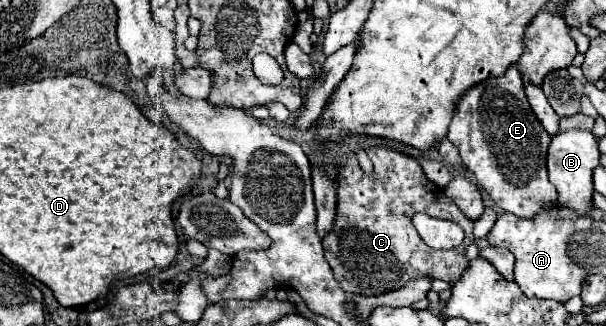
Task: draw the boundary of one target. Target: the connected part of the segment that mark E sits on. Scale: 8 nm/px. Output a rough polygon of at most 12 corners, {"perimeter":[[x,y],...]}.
{"perimeter":[[517,66],[461,98],[447,138],[503,212],[557,204],[551,136]]}

